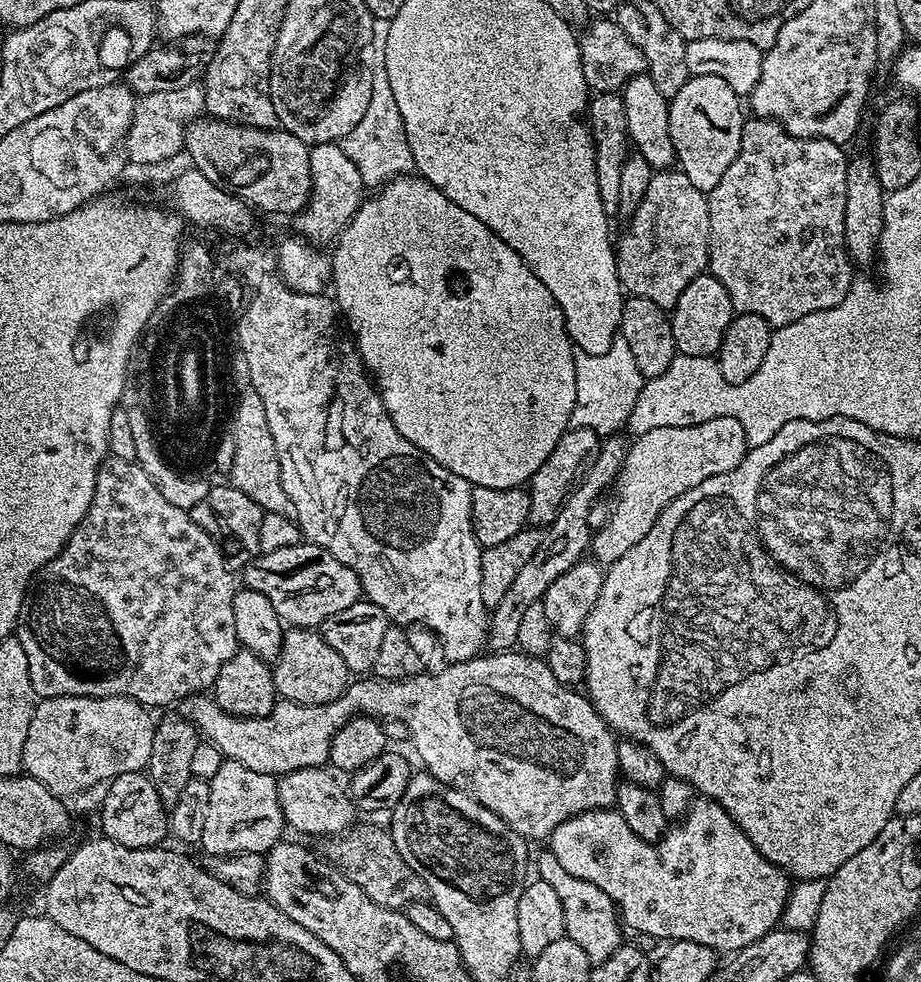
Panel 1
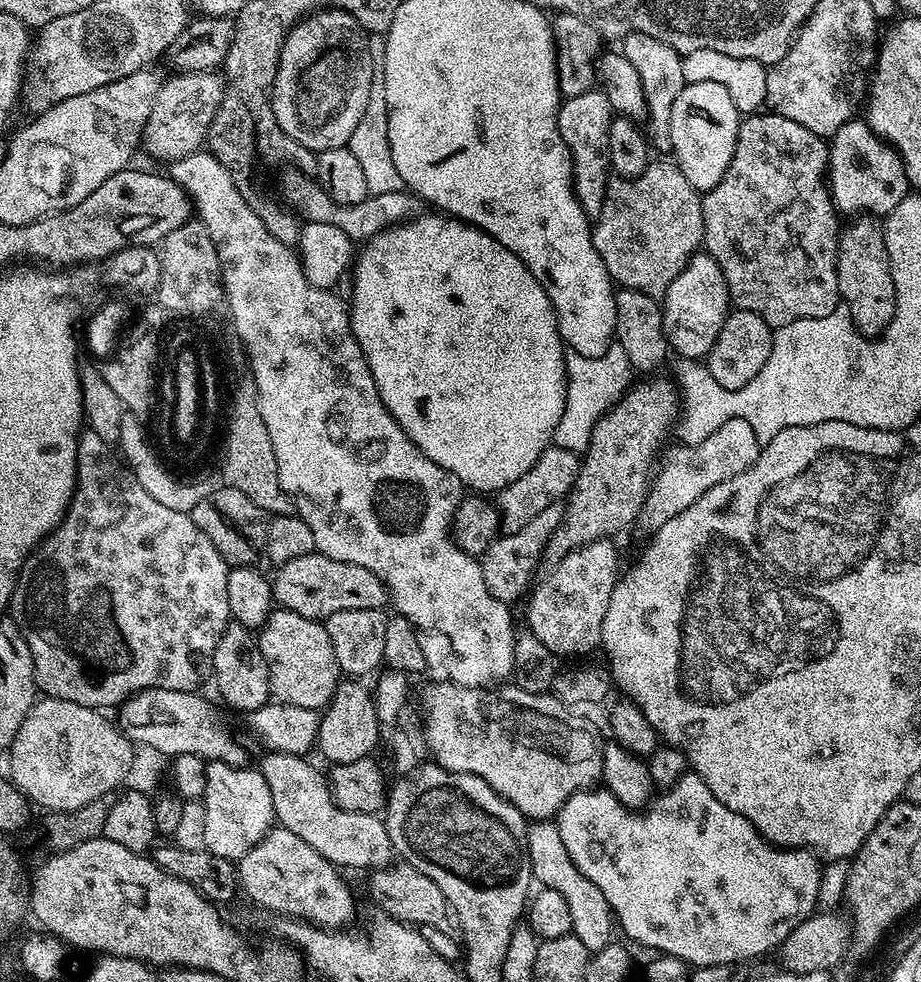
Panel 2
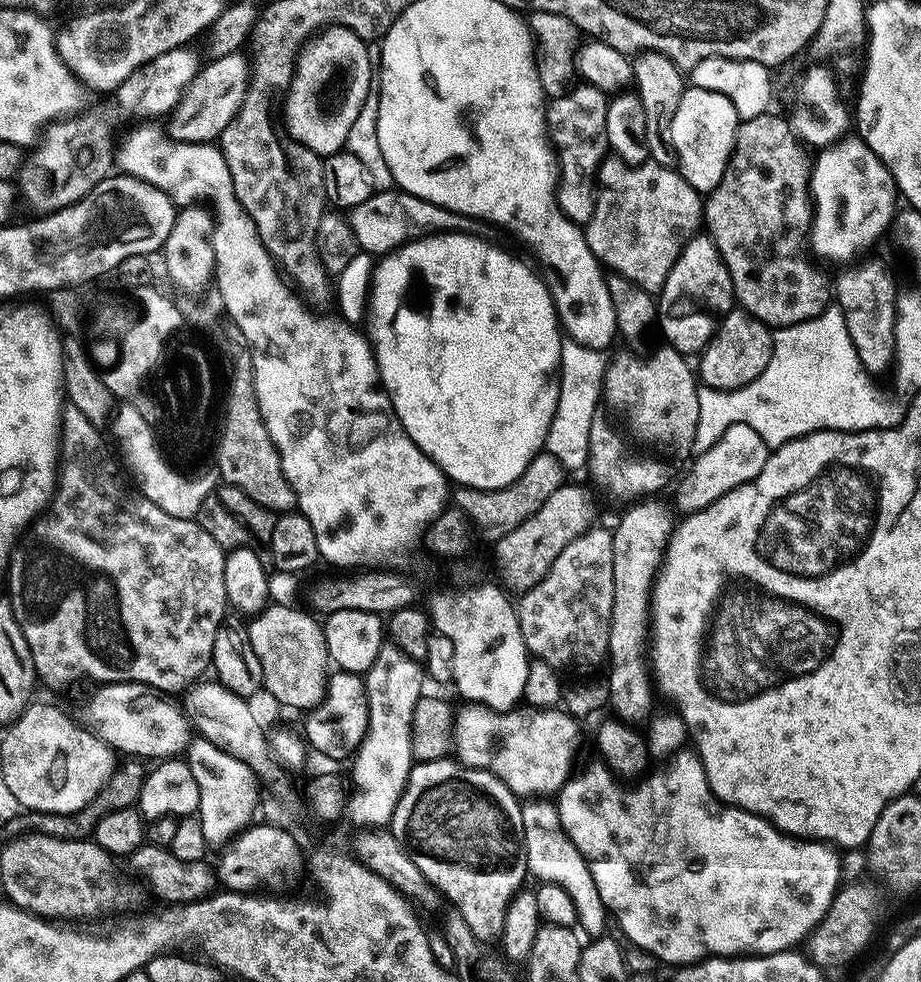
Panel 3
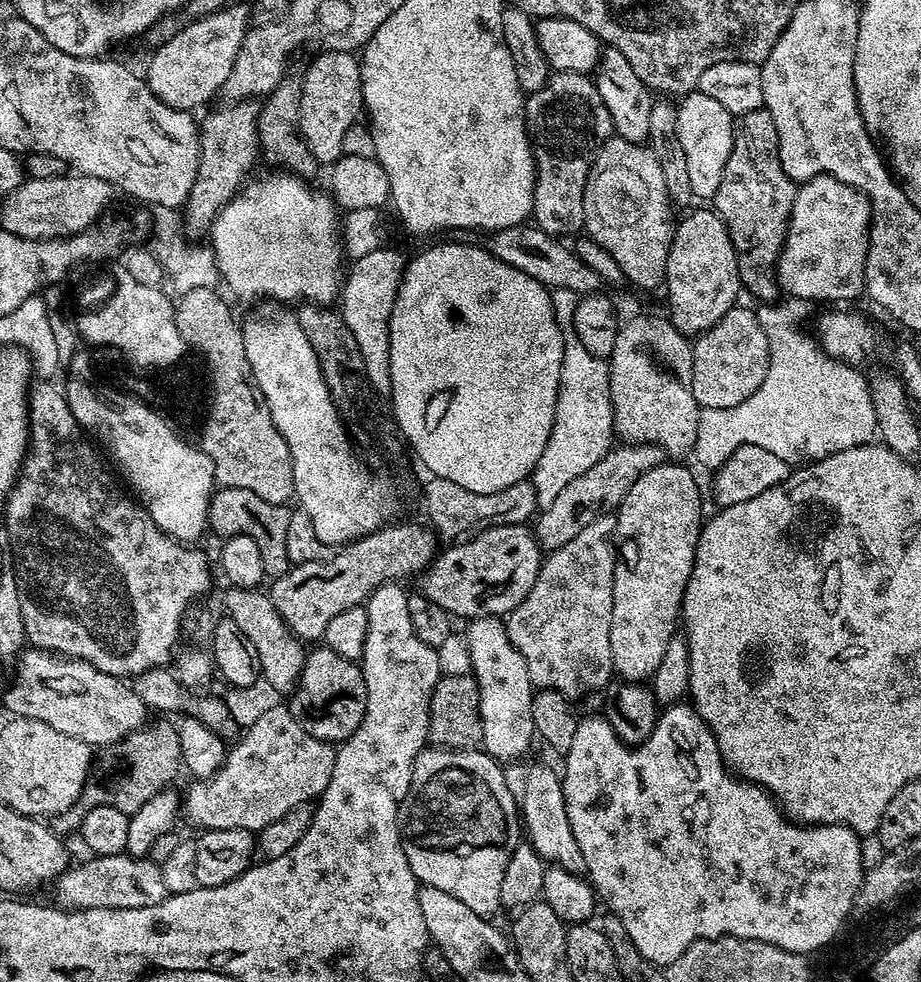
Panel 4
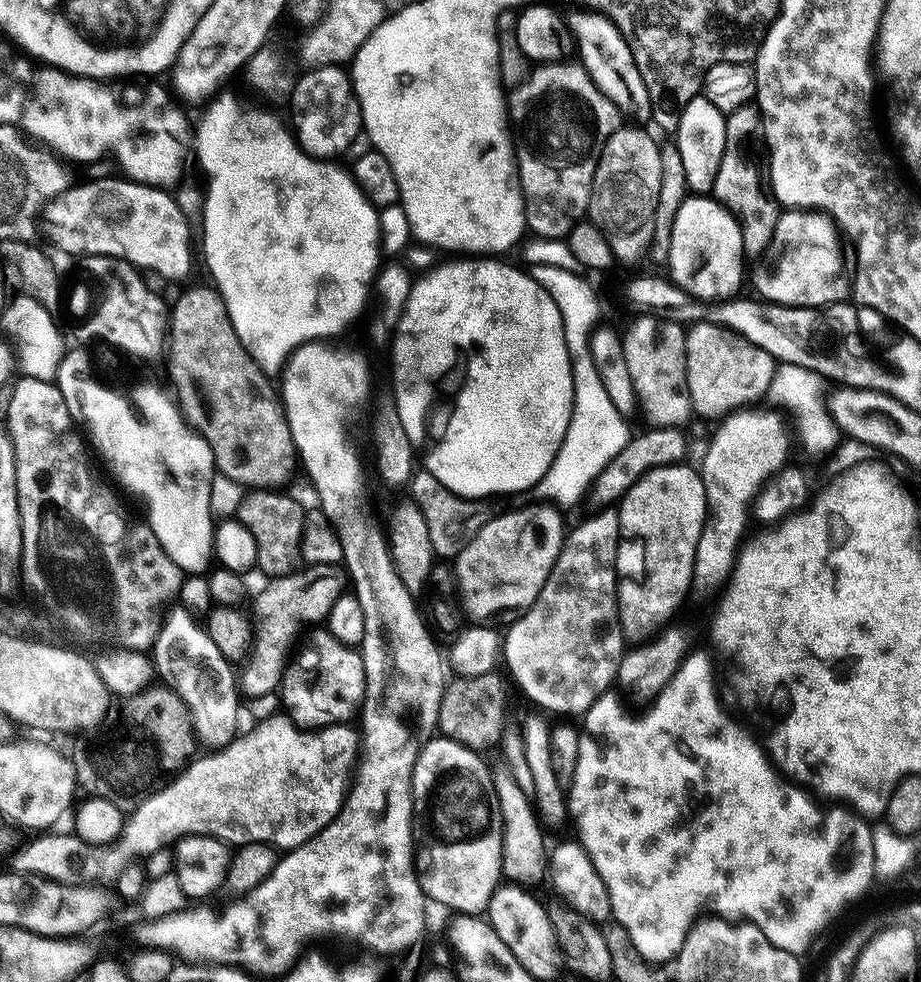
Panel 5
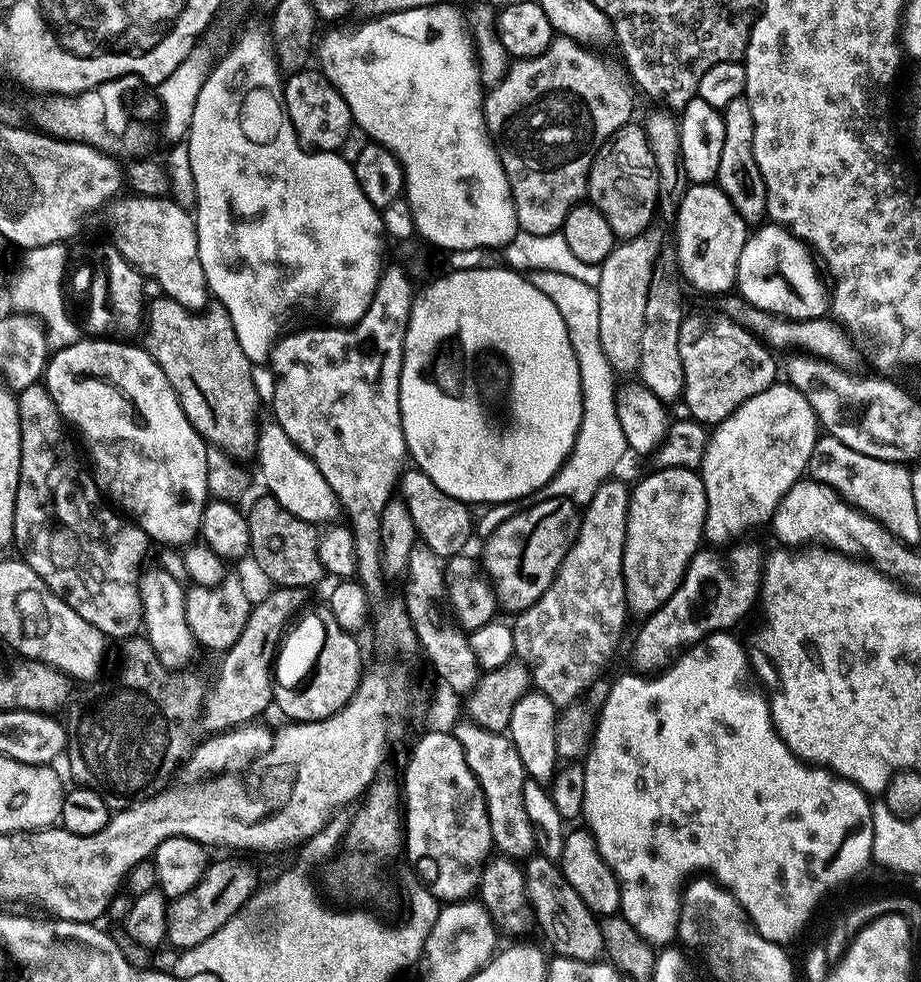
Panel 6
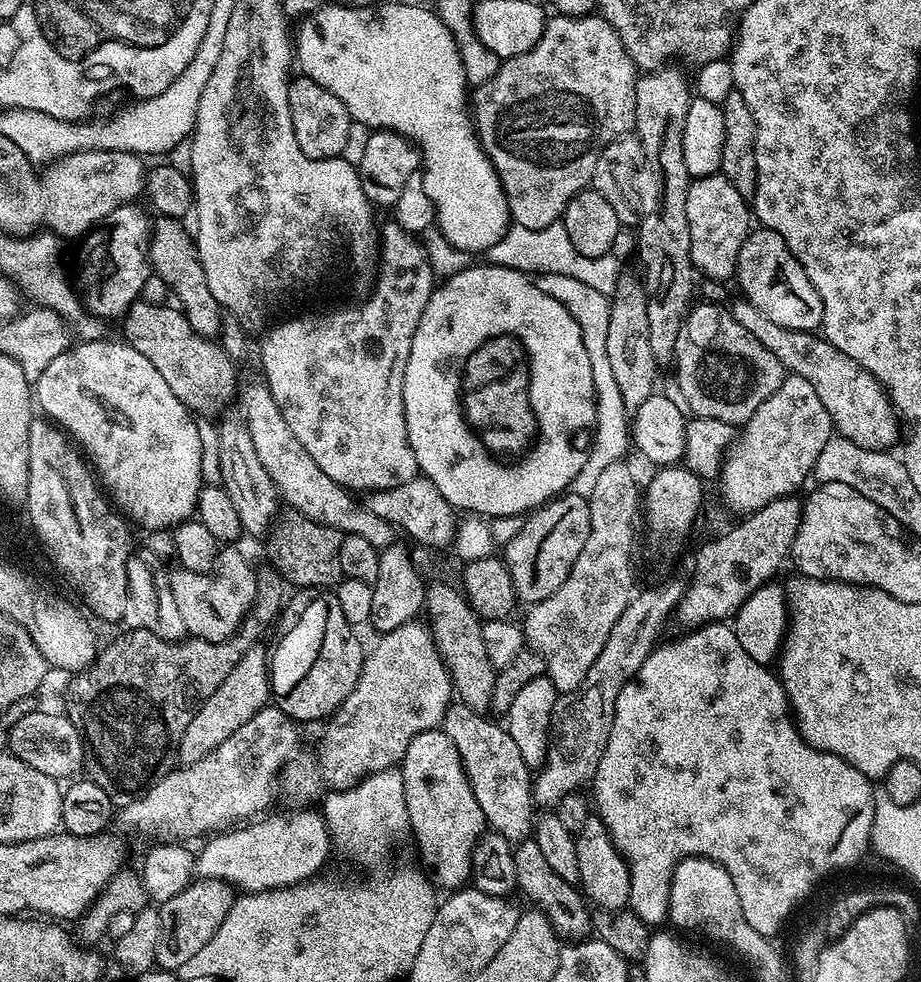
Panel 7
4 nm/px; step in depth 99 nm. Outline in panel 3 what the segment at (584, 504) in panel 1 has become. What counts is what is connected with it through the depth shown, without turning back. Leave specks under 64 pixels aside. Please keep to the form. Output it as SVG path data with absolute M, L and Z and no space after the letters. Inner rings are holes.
M667 346L645 356L640 352L620 352L609 359L602 406L597 408L594 422L590 422L586 468L608 491L628 500L624 502L660 493L693 455L694 434L700 421L700 388L697 373L688 360L685 353Z

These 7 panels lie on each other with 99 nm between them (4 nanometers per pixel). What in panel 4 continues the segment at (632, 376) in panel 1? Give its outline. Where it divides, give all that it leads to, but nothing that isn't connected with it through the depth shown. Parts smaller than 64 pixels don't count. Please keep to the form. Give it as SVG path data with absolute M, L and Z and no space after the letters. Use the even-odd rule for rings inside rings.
M553 288L550 295L560 333L564 335L564 349L554 426L550 430L546 450L542 450L542 458L538 458L530 477L536 491L536 503L541 509L549 508L564 487L570 486L578 474L586 474L594 462L598 462L614 447L614 414L608 365L601 357L590 354L586 346L582 346L582 338L578 338L574 330L572 319L578 303L576 293L565 288Z

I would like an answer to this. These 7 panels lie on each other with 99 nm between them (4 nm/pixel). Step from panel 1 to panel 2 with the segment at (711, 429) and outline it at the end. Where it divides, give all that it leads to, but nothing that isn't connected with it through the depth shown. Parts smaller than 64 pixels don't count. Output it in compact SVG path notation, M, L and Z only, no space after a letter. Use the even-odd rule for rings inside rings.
M732 418L716 428L714 434L708 435L705 442L678 444L675 447L672 449L669 447L665 451L664 464L661 470L659 467L649 485L647 497L638 517L638 524L641 524L646 532L660 529L670 518L680 514L714 485L720 485L744 473L760 456L762 445L754 434L754 428L750 426L750 422L742 418Z

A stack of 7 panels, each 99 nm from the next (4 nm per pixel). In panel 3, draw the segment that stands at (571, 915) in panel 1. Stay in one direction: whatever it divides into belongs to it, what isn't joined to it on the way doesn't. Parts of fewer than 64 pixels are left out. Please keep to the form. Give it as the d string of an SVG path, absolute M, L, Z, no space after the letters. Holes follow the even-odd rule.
M528 798L521 803L520 809L524 831L524 853L529 873L533 877L536 875L537 881L562 886L562 890L570 894L574 901L579 931L585 937L595 938L605 935L610 913L602 902L602 894L598 894L598 886L594 882L594 874L590 874L586 858L582 858L582 854L578 854L578 846L570 842L555 803L548 798Z

